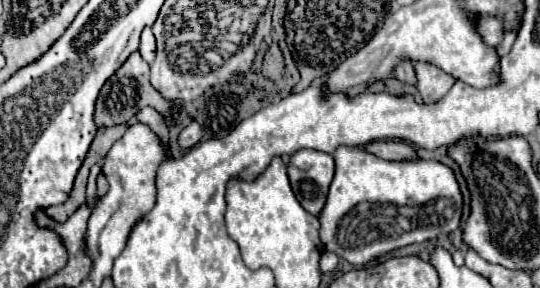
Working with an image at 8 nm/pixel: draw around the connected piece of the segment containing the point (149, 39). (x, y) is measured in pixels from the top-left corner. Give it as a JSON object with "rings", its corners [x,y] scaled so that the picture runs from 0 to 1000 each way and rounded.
{"rings":[[[269,94],[269,101],[265,101],[257,184],[261,184],[261,198],[265,198],[272,219],[283,219],[283,205],[287,205],[287,128],[283,128],[283,115],[280,115],[280,94]]]}

